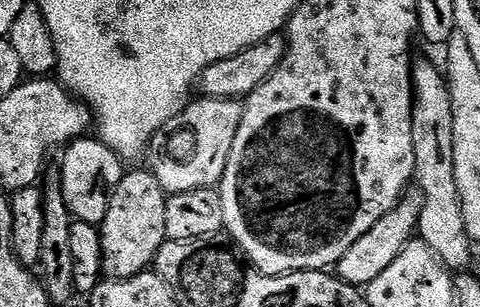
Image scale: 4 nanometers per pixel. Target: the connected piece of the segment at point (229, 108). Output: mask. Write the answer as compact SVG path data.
M202 96L201 101L190 100L178 117L172 117L153 137L147 146L148 168L156 175L166 194L186 193L196 189L212 189L220 186L231 159L231 147L235 147L235 135L239 135L245 106L241 101Z

